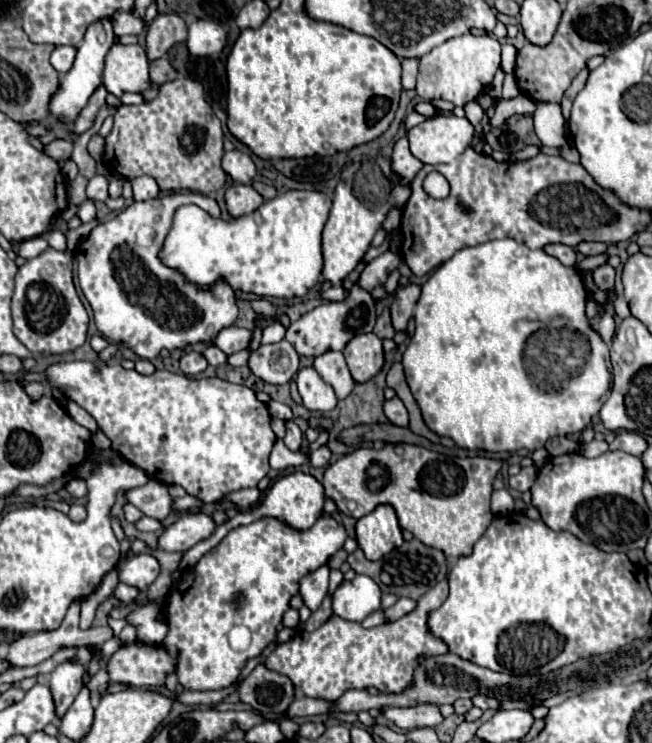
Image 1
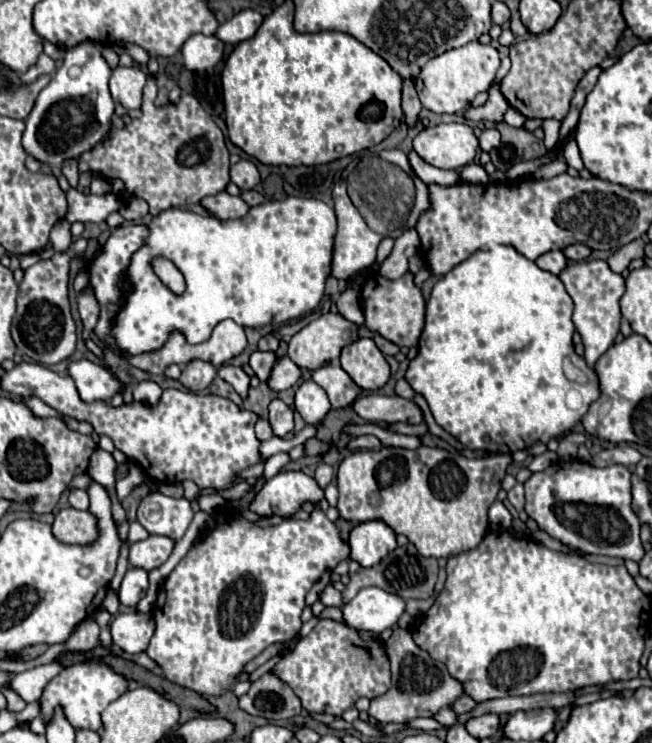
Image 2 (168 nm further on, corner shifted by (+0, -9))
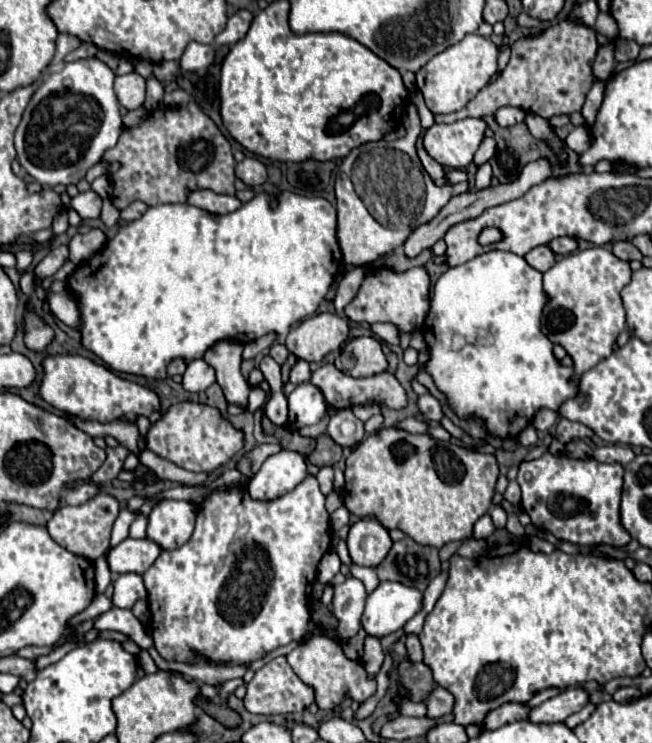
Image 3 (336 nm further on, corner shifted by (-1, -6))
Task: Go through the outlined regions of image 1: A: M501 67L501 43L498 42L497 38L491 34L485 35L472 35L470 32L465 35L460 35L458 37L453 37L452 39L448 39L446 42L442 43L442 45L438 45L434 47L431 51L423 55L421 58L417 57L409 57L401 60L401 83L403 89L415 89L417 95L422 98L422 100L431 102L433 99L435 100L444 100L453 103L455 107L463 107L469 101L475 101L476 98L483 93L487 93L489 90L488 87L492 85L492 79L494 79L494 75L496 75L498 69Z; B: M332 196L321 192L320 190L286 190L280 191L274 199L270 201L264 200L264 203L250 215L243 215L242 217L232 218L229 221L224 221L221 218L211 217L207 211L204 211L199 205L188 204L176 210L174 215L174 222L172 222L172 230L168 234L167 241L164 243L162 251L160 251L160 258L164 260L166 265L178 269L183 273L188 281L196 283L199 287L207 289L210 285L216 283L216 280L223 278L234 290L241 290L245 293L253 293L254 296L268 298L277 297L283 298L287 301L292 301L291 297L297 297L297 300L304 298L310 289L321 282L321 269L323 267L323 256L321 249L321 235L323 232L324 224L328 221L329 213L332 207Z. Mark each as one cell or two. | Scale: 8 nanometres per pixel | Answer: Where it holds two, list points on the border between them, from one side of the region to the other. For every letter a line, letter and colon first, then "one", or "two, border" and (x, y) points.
A: two, border (419, 58), (416, 73), (415, 88)
B: one

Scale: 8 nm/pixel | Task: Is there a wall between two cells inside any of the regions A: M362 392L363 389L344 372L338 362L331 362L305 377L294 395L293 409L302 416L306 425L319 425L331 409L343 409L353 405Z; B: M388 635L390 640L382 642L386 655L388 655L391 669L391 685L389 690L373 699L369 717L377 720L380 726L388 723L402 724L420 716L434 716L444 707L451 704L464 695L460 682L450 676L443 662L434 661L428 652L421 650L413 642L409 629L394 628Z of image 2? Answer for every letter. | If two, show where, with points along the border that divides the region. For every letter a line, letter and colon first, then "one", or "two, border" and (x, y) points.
A: two, border (309, 377), (325, 391), (331, 408)
B: one

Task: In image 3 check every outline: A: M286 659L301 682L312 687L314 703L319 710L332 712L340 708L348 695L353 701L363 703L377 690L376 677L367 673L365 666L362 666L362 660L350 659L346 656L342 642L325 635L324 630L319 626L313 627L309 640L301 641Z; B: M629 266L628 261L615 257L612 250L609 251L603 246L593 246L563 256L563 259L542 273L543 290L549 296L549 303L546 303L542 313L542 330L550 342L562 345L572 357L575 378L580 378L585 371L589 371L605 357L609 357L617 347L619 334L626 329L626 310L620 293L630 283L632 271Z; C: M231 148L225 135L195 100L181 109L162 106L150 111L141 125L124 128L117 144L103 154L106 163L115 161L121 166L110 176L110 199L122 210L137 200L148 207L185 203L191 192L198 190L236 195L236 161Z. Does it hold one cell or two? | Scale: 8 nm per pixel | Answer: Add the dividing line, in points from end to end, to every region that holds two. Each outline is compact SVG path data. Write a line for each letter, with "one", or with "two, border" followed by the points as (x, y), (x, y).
A: one
B: one
C: one

